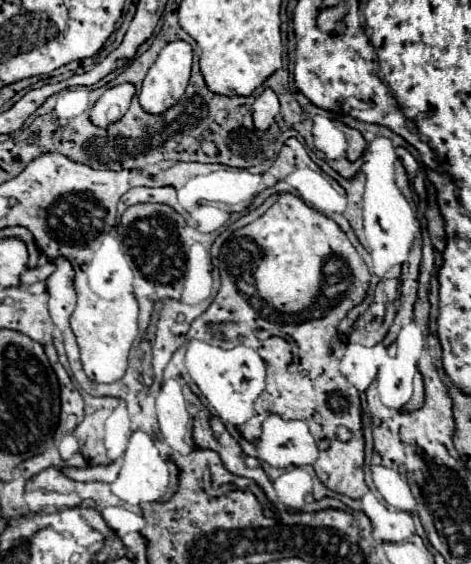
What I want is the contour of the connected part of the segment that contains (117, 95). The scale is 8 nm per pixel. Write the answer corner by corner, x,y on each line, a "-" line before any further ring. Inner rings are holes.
119,84
119,86
107,88
89,112
91,124
105,128
105,126
117,122
119,118
123,118
123,114
127,112
127,108
131,104
133,94
135,94
133,84

